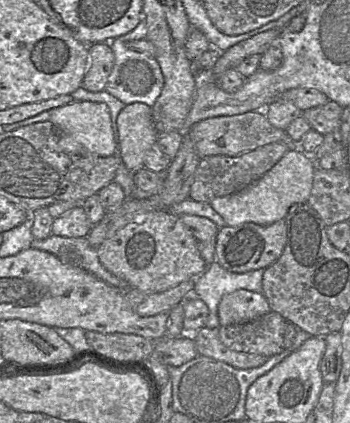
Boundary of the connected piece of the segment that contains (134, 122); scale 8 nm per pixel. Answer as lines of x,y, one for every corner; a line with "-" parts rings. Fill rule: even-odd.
144,103
125,105
117,117
117,145
118,154
128,171
135,174
144,167
146,153
157,143
158,136
151,107

